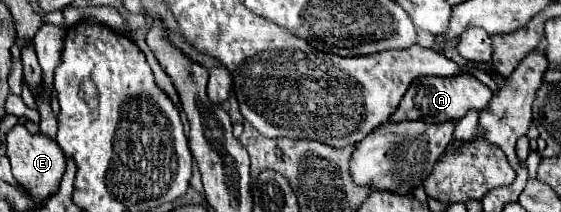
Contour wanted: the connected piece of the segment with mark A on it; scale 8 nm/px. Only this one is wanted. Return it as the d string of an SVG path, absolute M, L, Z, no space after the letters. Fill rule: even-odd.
M422 76L416 78L408 92L404 94L400 106L396 112L390 116L392 122L402 122L402 120L422 120L428 124L438 124L438 122L458 122L460 118L466 116L468 110L486 110L490 100L492 100L492 90L484 86L480 80L474 76L458 76L458 78L438 78L438 76Z

